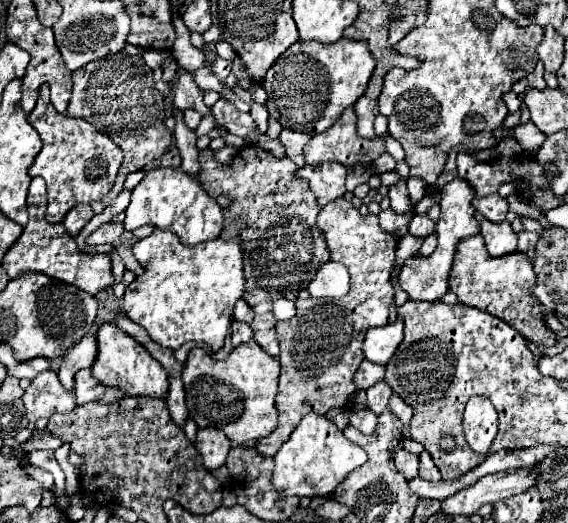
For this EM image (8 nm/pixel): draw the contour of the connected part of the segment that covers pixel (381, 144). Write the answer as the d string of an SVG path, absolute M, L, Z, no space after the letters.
M347 107L347 111L343 111L343 115L339 117L339 121L331 129L327 129L327 131L311 137L311 141L305 145L305 161L309 165L321 165L325 161L337 161L337 163L341 163L345 167L353 167L353 165L359 165L359 163L361 165L369 165L381 153L385 153L385 137L387 135L375 137L375 139L363 139L363 137L359 137L355 133L355 129L357 129L355 111L353 111L353 107Z

